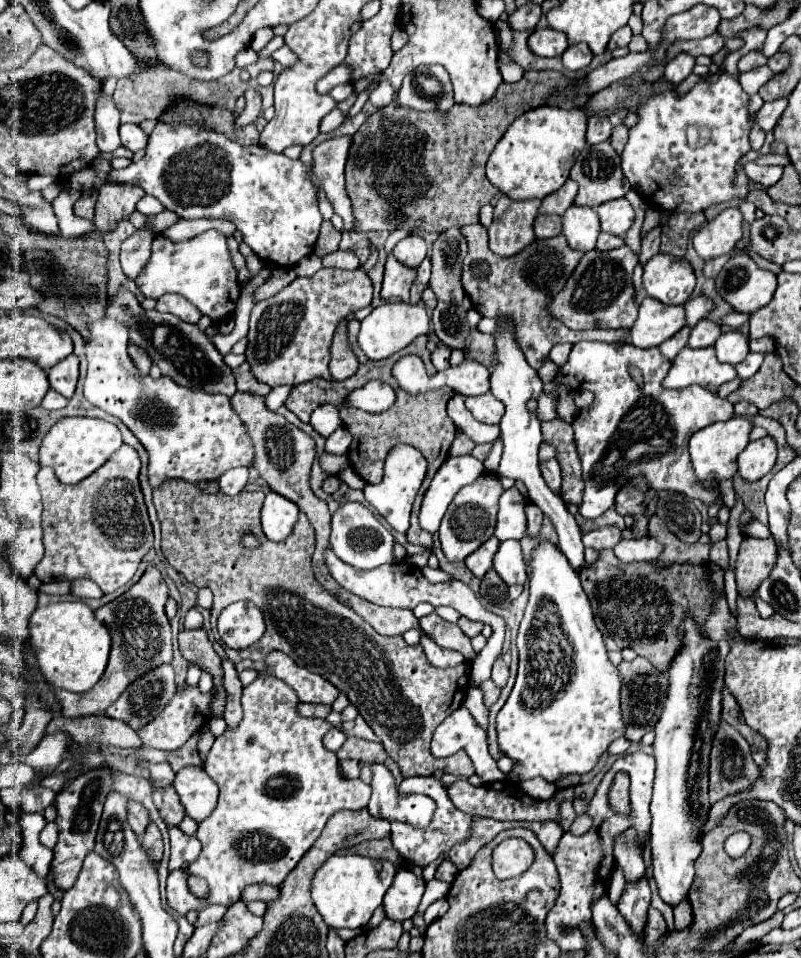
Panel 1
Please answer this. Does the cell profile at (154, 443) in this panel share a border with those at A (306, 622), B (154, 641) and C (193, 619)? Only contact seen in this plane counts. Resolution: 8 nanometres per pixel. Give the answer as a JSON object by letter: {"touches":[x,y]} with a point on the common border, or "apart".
{"A":{"touches":[175,480]},"B":"apart","C":"apart"}

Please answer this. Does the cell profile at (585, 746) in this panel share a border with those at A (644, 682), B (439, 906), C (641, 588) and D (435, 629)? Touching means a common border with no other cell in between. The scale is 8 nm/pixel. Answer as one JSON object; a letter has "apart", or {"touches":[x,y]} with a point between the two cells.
{"A":{"touches":[620,701]},"B":"apart","C":{"touches":[589,603]},"D":"apart"}

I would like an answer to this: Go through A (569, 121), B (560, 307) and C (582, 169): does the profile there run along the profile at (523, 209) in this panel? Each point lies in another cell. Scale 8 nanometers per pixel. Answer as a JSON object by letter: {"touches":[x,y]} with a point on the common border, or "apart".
{"A":{"touches":[517,199]},"B":"apart","C":"apart"}

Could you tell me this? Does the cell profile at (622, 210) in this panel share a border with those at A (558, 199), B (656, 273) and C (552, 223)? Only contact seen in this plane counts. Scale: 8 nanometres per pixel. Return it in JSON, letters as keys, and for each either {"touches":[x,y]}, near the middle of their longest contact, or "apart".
{"A":"apart","B":"apart","C":"apart"}

